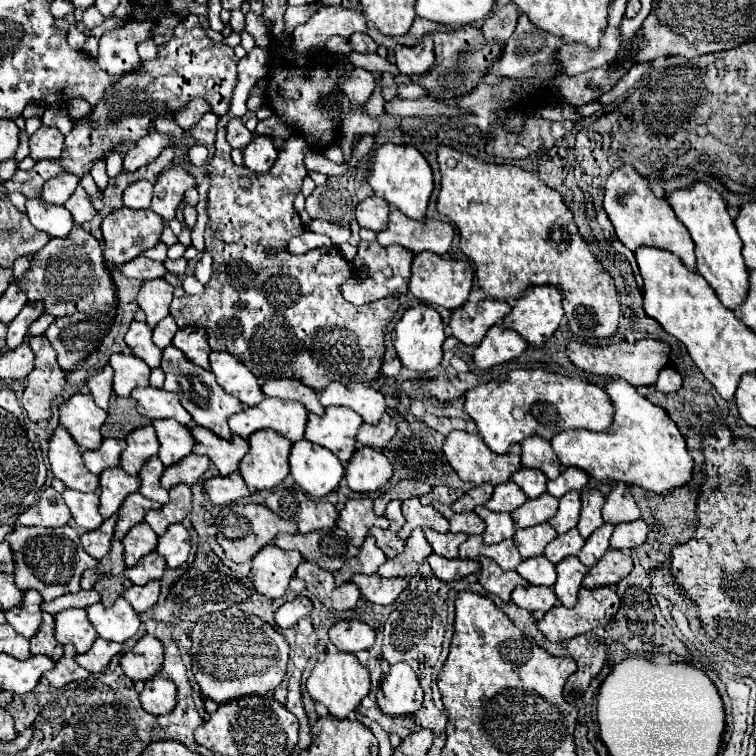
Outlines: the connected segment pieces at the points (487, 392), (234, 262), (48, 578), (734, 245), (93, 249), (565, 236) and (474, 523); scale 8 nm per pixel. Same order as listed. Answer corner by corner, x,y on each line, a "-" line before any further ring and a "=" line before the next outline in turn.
537,368
511,370
501,382
491,380
467,390
465,412
477,424
483,442
493,452
505,454
513,442
521,442
533,434
551,440
557,432
571,428
605,430
611,424
613,406
601,386
=
255,46
247,54
247,58
239,60
237,72
239,84
233,90
233,108
229,116
221,118
221,132
217,132
215,140
217,150
207,166
207,172
211,174
211,188
207,196
209,222
205,228
205,252
213,256
213,276
205,284
203,294
175,298
171,302
171,316
175,318
179,328
189,324
205,328
209,334
211,350
229,352
237,356
257,378
263,380
281,376
299,378
303,384
309,384
309,388
315,388
315,392
319,392
333,380
341,384
371,382
379,376
385,352
385,328
389,326
399,308
399,298
385,296
381,302
355,306
347,302
341,294
341,286
353,274
347,260
336,246
309,250
301,256
291,254
287,250
289,240
293,236
303,234
303,222
293,208
293,198
301,190
301,182
307,176
303,158
309,152
309,144
305,142
305,138
297,134
287,138
271,170
259,174
261,178
259,182
255,182
255,188
251,192
239,186
237,178
243,174
243,166
237,166
231,160
231,146
225,140
225,124
231,118
243,118
247,114
247,98
255,82
259,80
259,76
269,74
269,60
265,52
=
65,524
61,528
43,528
43,526
13,526
13,530
5,536
11,546
13,562
15,562
15,586
21,590
37,590
43,600
53,600
57,596
79,592
79,578
87,568
93,568
97,560
93,560
79,542
79,534
73,526
=
695,180
687,188
673,190
667,200
695,242
697,272
713,286
719,300
729,310
735,310
747,296
749,272
741,256
741,238
737,236
737,230
735,230
733,218
727,212
725,200
717,190
713,190
709,184
701,180
=
75,226
67,238
51,238
41,252
35,252
31,258
31,270
19,282
19,286
31,302
43,300
45,312
57,318
75,312
109,312
117,304
115,284
105,268
101,244
91,232
83,230
81,226
=
437,146
437,160
441,168
437,210
459,228
461,252
473,262
477,282
487,292
487,296
495,300
509,300
521,296
529,284
555,284
563,292
565,318
569,320
573,334
587,338
585,342
593,338
609,338
615,334
621,314
615,282
577,232
573,214
557,190
549,188
539,176
519,166
483,162
453,146
=
437,502
433,506
437,512
441,512
447,520
449,520
449,532
465,532
465,534
483,534
485,530
485,522
475,514
475,512
463,512
463,514
457,514
453,512
449,506

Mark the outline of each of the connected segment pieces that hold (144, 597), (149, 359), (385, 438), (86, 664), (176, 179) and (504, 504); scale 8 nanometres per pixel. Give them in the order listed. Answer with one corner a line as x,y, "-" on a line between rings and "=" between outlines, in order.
149,580
143,586
133,584
133,586
125,588
121,596
133,606
135,612
141,614
141,612
145,612
145,610
155,606
155,602
159,598
159,580
=
131,322
131,328
125,334
125,342
135,356
149,364
149,368
157,368
161,364
163,350
153,344
151,328
145,322
=
383,414
379,424
375,426
369,426
369,424
363,424
357,432
357,442
361,446
371,446
371,448
377,448
377,450
383,450
387,446
387,442
395,436
397,432
397,424
395,420
389,416
389,414
=
97,638
93,642
93,646
89,648
89,652
85,654
77,654
75,660
81,668
85,668
87,672
103,672
105,666
111,662
111,658
115,654
119,654
123,650
123,644
117,644
117,642
109,642
109,640
103,640
103,638
=
171,166
165,172
161,172
155,180
151,208
165,222
169,222
169,218
175,216
185,190
195,188
195,186
197,186
197,180
191,172
187,172
183,166
=
509,480
505,484
495,486
495,492
493,492
491,500
487,500
485,506
493,512
513,512
525,500
527,500
525,492
521,492
521,488
517,488
517,484
513,480

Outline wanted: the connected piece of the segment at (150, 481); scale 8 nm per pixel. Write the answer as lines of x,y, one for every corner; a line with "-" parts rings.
151,456
151,458
143,464
143,468
141,468
141,472
139,472
139,478
141,478
139,492
141,492
143,496
151,498
151,500
157,500
159,504
169,502
167,490
161,488
161,484
159,484
159,476
161,476
163,468
165,468
165,466
161,464
161,460
159,460
157,456

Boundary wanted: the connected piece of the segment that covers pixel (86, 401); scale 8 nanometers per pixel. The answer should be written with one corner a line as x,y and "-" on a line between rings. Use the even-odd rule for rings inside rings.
73,394
59,406
59,424
67,428
81,450
95,450
101,444
101,426
105,422
105,410
93,404
89,394

